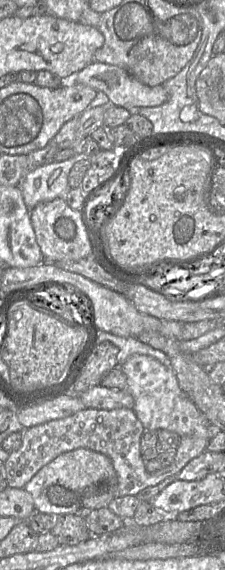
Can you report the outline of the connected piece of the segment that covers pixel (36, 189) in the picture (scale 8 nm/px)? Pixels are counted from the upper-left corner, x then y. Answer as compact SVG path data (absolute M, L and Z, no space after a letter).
M79 157L42 165L28 172L19 187L27 208L31 211L37 204L65 197L71 189L68 175Z

